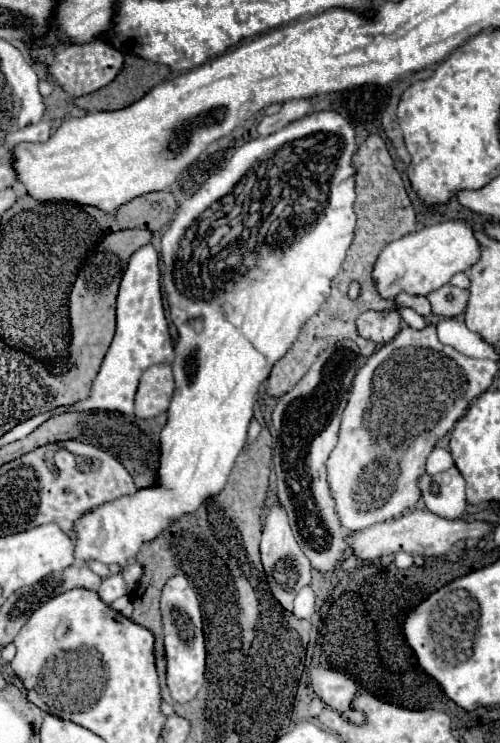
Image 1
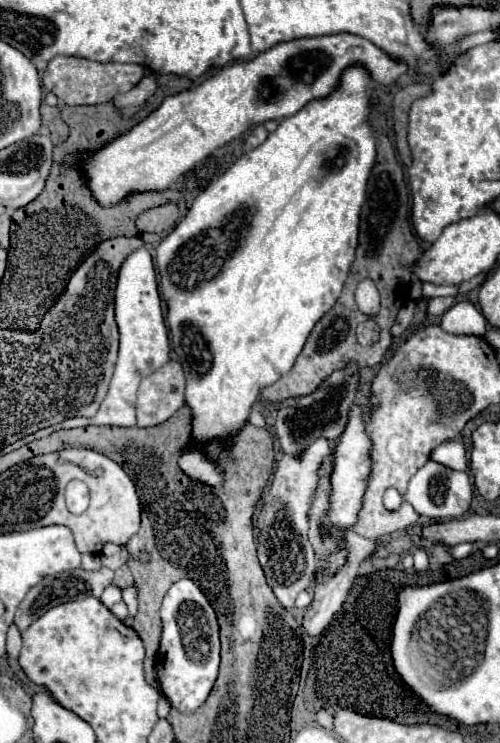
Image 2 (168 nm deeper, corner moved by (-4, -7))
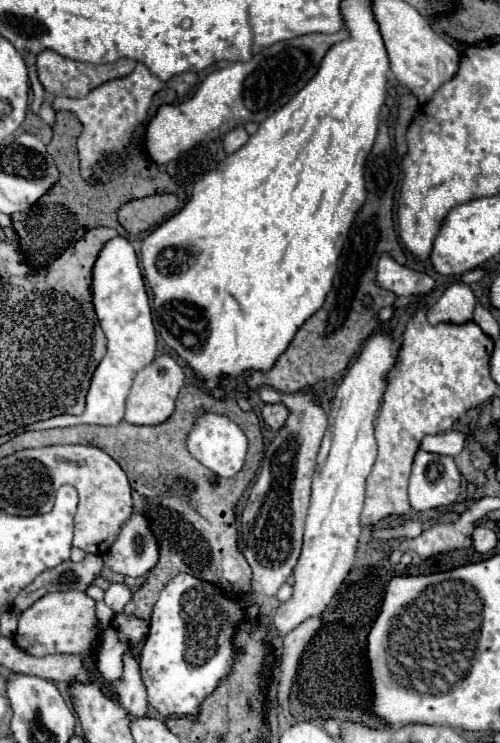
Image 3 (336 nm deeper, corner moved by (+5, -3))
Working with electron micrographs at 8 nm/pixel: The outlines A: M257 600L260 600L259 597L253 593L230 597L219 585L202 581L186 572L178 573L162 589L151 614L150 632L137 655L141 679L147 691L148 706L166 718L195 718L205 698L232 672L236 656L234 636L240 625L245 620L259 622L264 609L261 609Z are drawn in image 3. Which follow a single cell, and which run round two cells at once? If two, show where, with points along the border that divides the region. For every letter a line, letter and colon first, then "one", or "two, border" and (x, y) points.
A: one

